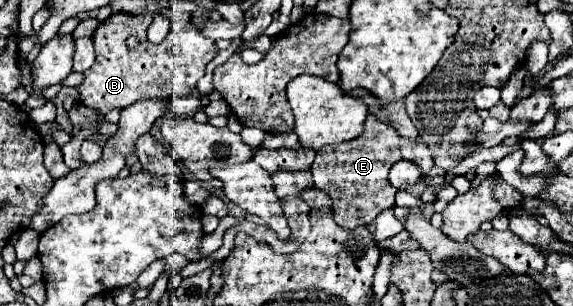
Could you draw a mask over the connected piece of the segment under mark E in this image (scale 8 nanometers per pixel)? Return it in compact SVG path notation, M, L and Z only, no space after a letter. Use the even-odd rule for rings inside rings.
M374 115L366 117L366 129L360 137L346 141L338 147L324 147L316 153L310 167L314 187L322 189L332 199L334 221L340 227L354 229L358 225L370 225L376 215L394 203L396 187L390 187L388 171L400 161L400 135L394 127L382 123Z

